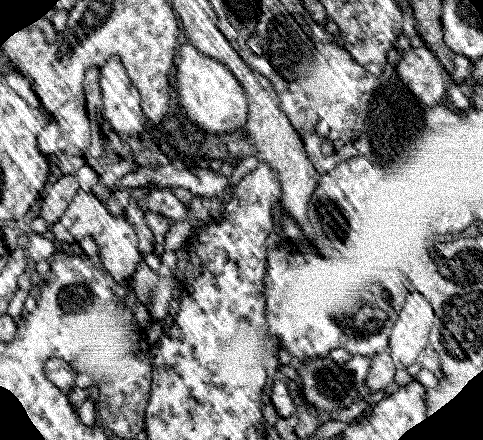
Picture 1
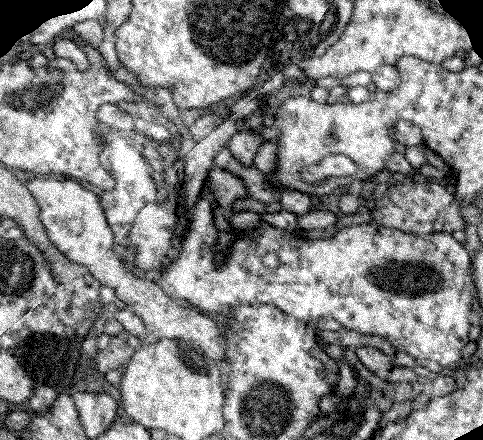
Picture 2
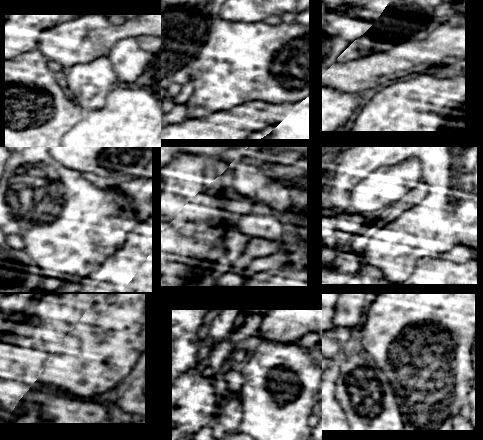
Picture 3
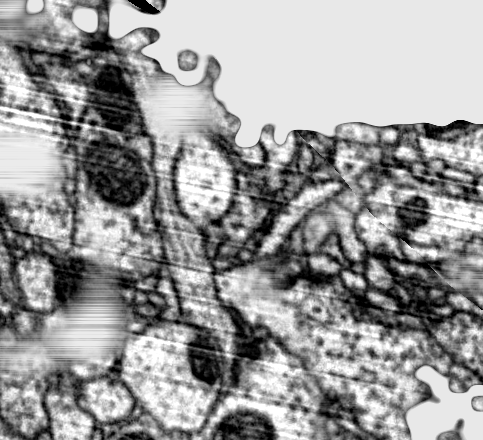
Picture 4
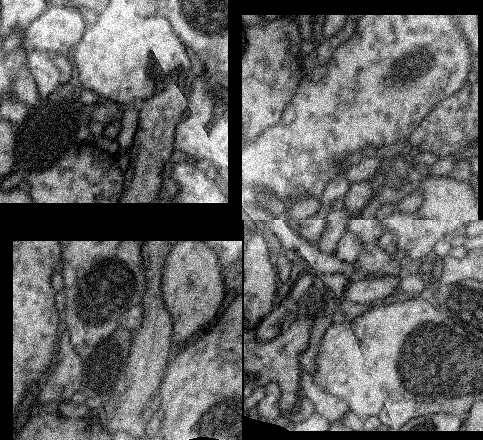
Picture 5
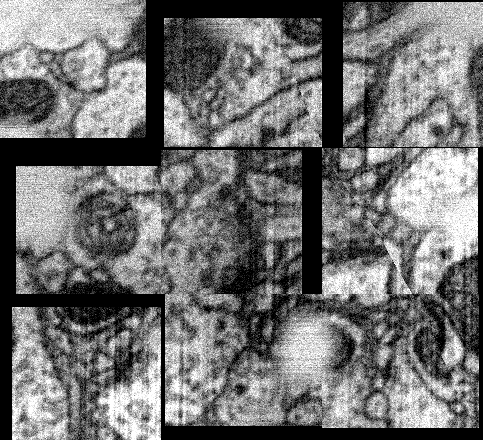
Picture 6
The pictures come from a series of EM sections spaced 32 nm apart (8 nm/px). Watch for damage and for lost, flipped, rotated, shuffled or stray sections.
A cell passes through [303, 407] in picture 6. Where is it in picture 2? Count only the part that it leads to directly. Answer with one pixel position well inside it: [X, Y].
[408, 133]

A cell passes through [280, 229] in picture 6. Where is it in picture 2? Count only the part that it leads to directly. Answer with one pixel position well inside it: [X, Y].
[226, 188]

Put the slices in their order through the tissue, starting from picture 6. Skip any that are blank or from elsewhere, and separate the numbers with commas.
6, 3, 1, 4, 5, 2

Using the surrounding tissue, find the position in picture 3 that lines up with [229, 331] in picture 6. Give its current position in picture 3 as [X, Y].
[179, 347]

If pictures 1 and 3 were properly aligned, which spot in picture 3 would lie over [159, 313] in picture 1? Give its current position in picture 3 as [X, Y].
[216, 332]

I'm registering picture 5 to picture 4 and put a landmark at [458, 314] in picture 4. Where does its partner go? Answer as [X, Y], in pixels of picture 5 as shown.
[437, 154]

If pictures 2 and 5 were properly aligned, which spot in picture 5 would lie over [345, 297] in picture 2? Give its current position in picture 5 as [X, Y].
[345, 88]

